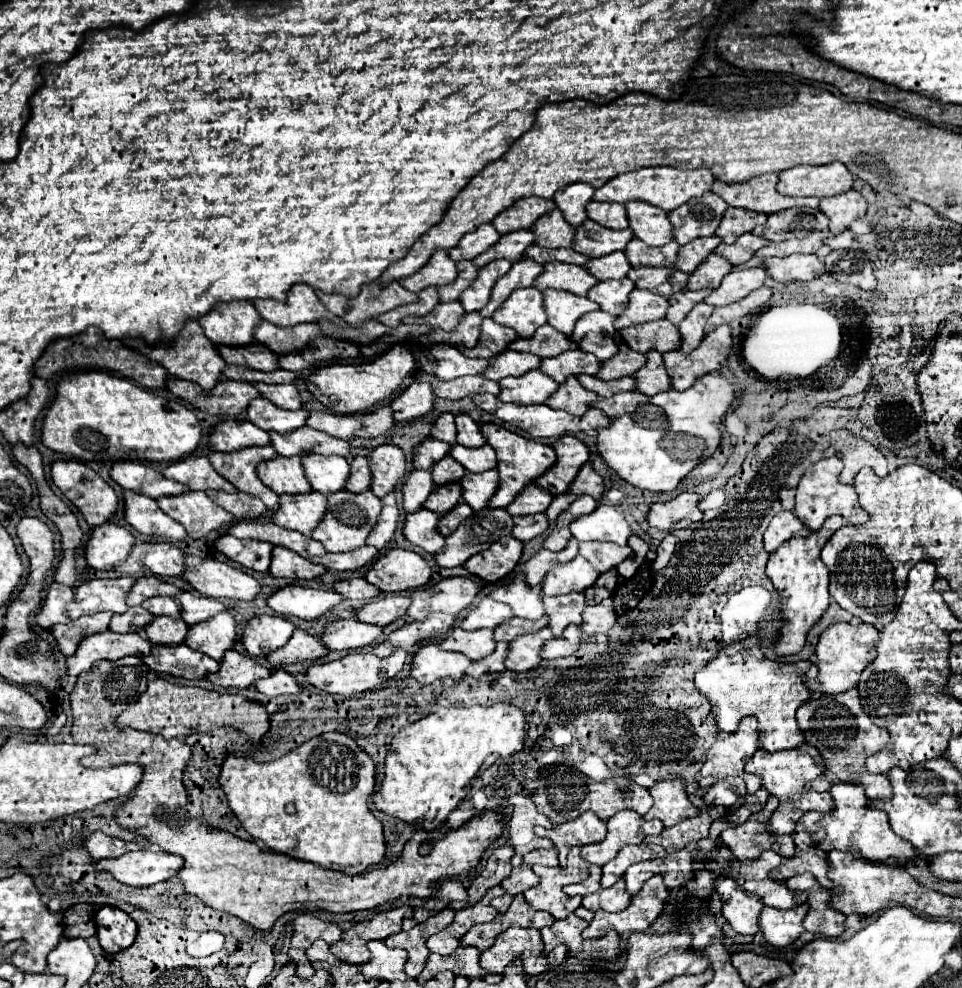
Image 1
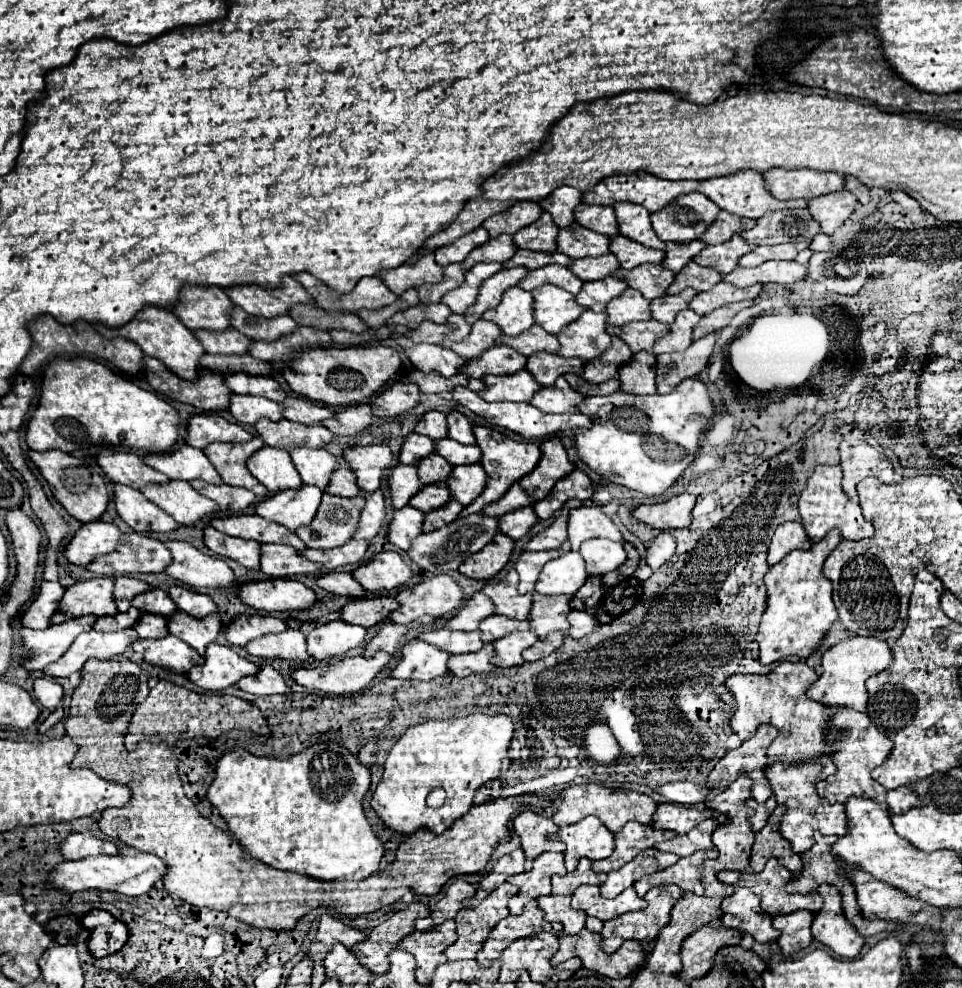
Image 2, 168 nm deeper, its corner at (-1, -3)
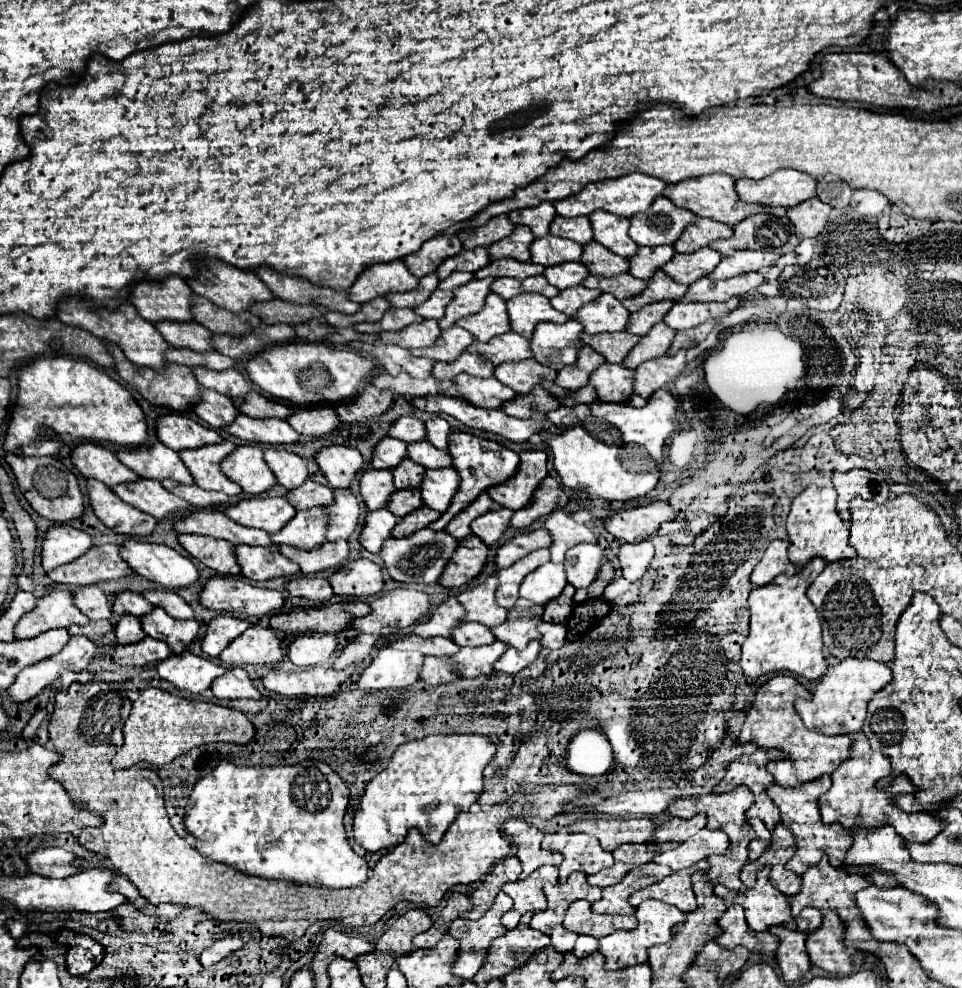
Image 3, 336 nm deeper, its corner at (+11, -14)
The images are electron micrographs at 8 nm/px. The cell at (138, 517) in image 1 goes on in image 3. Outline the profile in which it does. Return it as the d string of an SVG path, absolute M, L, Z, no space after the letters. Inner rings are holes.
M89 479L87 491L89 491L89 501L95 515L115 533L121 533L127 537L147 537L153 533L157 521L151 515L141 513L139 509L123 503L103 483Z

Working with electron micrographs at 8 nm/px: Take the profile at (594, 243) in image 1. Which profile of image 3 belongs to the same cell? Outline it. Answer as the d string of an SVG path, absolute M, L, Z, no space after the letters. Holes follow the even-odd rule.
M547 235L531 243L531 261L543 267L567 261L581 261L581 255L583 255L583 245L555 235Z

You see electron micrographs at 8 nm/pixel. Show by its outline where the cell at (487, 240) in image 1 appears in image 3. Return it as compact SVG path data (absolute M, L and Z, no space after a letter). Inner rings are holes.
M437 235L421 245L419 251L407 255L403 261L411 269L415 277L425 277L427 273L435 273L437 267L463 251L463 243L457 235Z

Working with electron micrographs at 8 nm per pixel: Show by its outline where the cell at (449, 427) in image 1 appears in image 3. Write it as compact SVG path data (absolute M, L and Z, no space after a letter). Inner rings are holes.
M401 417L391 425L389 437L401 439L405 443L417 443L427 439L427 429L425 429L425 423L415 417Z

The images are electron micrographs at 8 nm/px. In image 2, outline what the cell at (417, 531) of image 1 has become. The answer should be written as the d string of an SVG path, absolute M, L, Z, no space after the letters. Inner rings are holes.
M411 506L395 510L393 520L389 524L387 540L401 550L409 550L411 540L421 534L421 524L423 524L423 512Z

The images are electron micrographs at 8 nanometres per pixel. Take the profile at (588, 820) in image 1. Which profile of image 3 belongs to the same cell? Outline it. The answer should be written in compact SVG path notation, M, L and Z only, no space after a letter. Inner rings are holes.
M587 833L545 835L543 849L557 851L563 855L563 863L559 865L559 883L563 883L573 871L583 871L587 875L593 875L599 869L611 867L613 863L613 855L603 851L599 841Z

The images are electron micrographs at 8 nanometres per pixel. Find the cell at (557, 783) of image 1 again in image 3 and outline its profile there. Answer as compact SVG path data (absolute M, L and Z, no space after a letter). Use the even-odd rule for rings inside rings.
M623 817L623 819L581 819L569 825L571 831L597 835L605 851L615 851L623 843L647 843L653 837L655 821L647 817Z

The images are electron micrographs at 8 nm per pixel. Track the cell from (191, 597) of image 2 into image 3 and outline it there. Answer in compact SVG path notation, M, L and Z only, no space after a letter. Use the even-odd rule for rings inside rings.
M155 589L155 591L145 591L143 597L153 603L155 607L165 609L171 617L175 619L193 619L193 609L185 603L185 599L181 599L175 591L163 591L163 589Z

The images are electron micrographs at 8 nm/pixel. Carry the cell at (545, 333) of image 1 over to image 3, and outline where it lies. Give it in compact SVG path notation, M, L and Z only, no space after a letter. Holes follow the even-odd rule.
M509 331L507 335L501 335L499 339L491 339L487 343L477 341L467 351L487 357L493 365L501 365L507 361L523 361L533 355L531 343L515 331Z

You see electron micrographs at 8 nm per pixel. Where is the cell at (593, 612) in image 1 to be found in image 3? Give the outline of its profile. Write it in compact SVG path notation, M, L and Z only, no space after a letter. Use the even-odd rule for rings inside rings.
M539 623L541 645L549 649L559 649L567 641L567 627L561 623Z

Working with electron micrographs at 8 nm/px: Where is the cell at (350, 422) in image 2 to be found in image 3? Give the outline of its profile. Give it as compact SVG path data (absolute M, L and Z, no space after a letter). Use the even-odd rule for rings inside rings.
M333 407L297 409L291 415L291 427L307 437L325 437L339 429L339 415Z

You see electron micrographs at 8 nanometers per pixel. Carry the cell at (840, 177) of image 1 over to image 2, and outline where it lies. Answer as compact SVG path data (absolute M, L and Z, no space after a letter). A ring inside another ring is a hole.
M775 168L763 174L769 192L779 200L805 198L811 200L821 194L837 192L843 188L843 176L837 172L817 172L811 168L785 170Z

